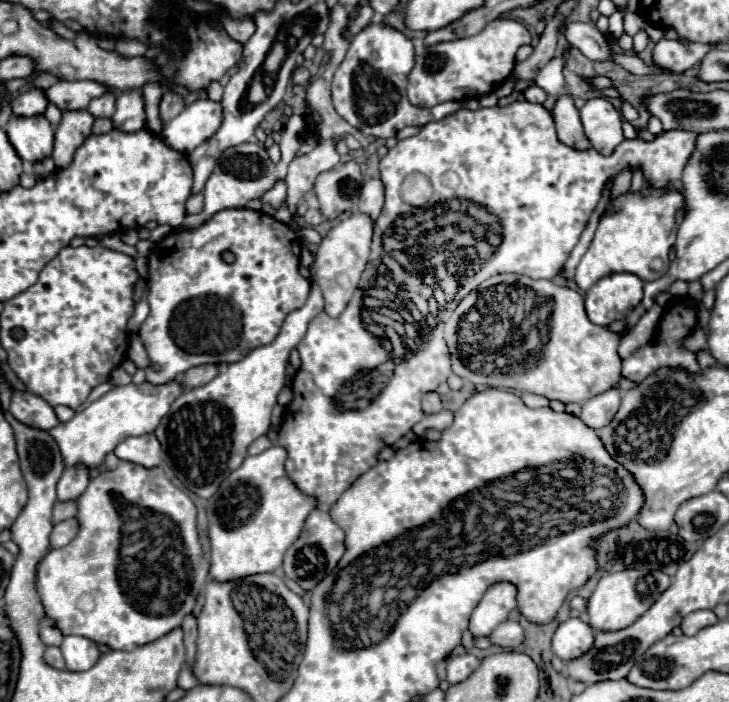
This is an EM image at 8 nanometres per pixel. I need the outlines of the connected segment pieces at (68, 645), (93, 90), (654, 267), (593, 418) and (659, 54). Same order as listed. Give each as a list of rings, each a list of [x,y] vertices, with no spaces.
[[[65,636],[61,642],[61,652],[67,664],[67,670],[89,670],[101,656],[97,644],[83,636]]]
[[[63,80],[47,88],[45,92],[49,92],[49,102],[65,110],[65,108],[87,108],[93,98],[113,92],[113,88],[95,80],[71,80],[71,82]]]
[[[643,180],[639,192],[625,192],[611,200],[607,212],[601,216],[593,242],[581,258],[575,284],[581,290],[589,290],[599,278],[613,272],[629,272],[639,276],[643,282],[653,282],[667,274],[669,252],[675,245],[677,230],[683,220],[685,208],[679,192],[671,192],[671,182],[655,188]]]
[[[609,388],[607,392],[603,394],[597,394],[593,398],[589,398],[585,404],[583,404],[583,410],[581,410],[581,420],[585,424],[589,424],[589,428],[603,428],[605,424],[609,424],[609,420],[613,420],[617,408],[619,408],[619,402],[621,402],[621,392],[619,388]]]
[[[659,40],[653,48],[653,64],[667,70],[669,74],[683,74],[693,68],[711,46],[707,44],[691,44],[681,40]]]

